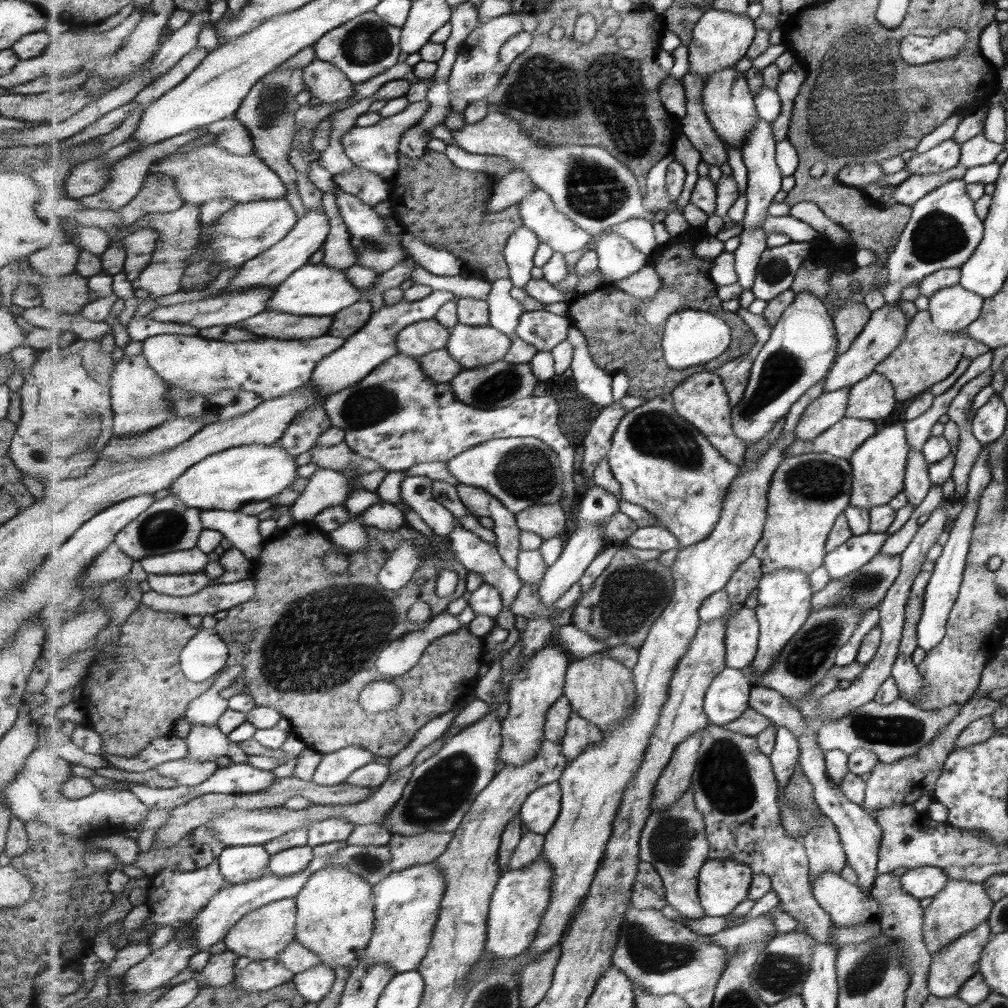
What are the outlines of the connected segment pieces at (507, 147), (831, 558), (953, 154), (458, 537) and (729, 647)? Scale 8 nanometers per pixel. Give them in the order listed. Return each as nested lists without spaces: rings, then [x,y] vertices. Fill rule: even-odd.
[[[493,110],[484,120],[466,123],[460,130],[453,130],[453,134],[454,144],[473,154],[495,154],[516,160],[536,186],[552,196],[563,214],[589,232],[591,240],[607,229],[628,227],[636,218],[647,219],[653,224],[658,248],[668,245],[672,238],[663,222],[656,222],[654,214],[646,209],[644,194],[635,173],[605,148],[597,145],[537,144],[527,136],[515,118]]]
[[[869,530],[857,536],[852,534],[839,548],[828,552],[824,566],[831,576],[831,581],[843,579],[862,568],[871,558],[876,558],[887,537],[885,533],[871,533]]]
[[[952,138],[933,146],[927,150],[913,155],[905,161],[906,170],[913,174],[937,174],[949,168],[953,168],[964,159],[960,150],[960,144],[957,144]]]
[[[461,519],[456,520],[455,528],[453,532],[451,532],[449,539],[450,546],[452,546],[452,549],[456,552],[456,558],[464,564],[465,569],[467,569],[468,572],[479,573],[485,583],[498,588],[499,592],[502,594],[504,610],[510,610],[513,602],[515,602],[515,599],[518,597],[519,591],[525,586],[517,570],[511,569],[508,564],[503,562],[503,558],[499,556],[495,545],[489,544],[479,535],[466,529]]]
[[[744,605],[727,625],[726,666],[747,671],[759,648],[760,620],[755,609]]]

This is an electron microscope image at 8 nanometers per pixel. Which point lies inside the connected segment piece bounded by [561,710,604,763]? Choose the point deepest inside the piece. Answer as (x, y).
(581, 733)

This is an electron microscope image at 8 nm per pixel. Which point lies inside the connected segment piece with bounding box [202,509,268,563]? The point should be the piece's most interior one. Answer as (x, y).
(243, 531)

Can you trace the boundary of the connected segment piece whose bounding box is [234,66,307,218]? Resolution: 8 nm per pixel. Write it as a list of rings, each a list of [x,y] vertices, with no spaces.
[[[304,67],[302,68],[277,68],[262,78],[249,92],[246,100],[243,100],[242,107],[234,114],[251,133],[254,146],[257,148],[257,155],[265,164],[270,165],[287,185],[288,195],[286,199],[294,204],[294,209],[301,218],[307,208],[298,191],[298,173],[290,161],[290,152],[293,149],[294,136],[296,135],[296,112],[299,111],[297,96],[299,92],[307,89],[305,84]]]

